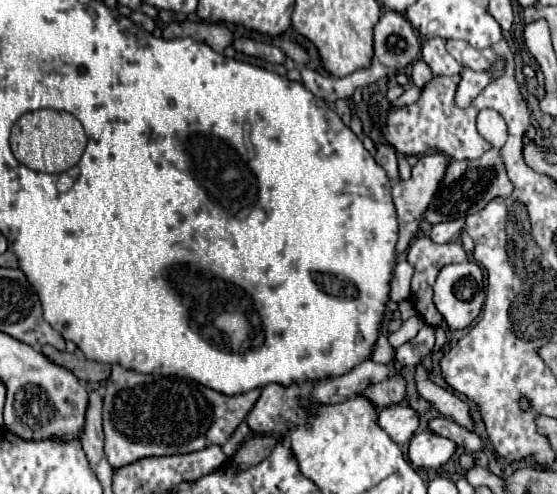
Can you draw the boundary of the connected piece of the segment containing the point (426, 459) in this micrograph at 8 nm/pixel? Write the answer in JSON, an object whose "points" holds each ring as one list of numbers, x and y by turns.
{"points":[[420,433,410,439,410,449,408,449,408,459,416,467,426,467,426,469,438,469,444,465,456,451,454,441,448,437,440,437,436,433]]}

